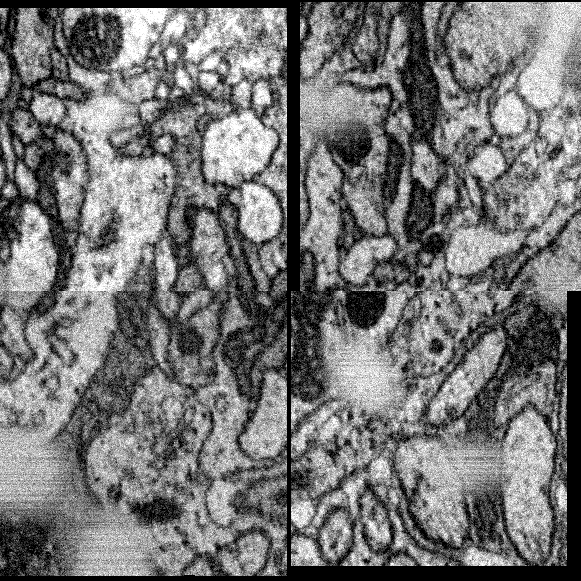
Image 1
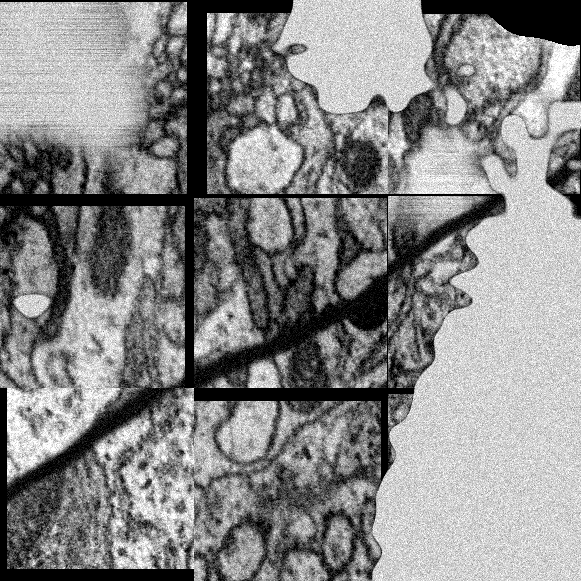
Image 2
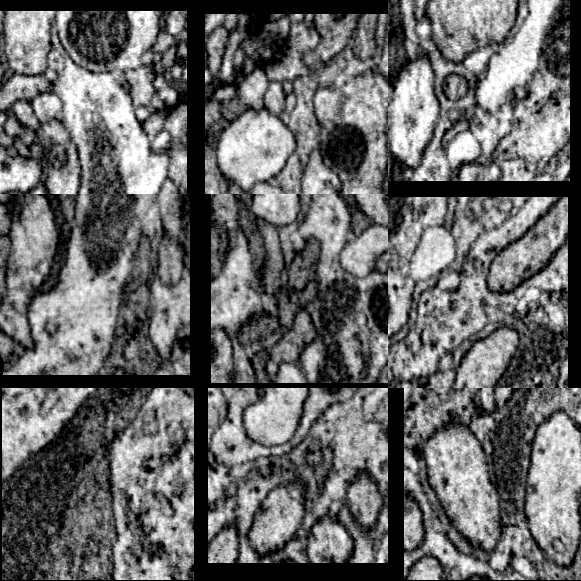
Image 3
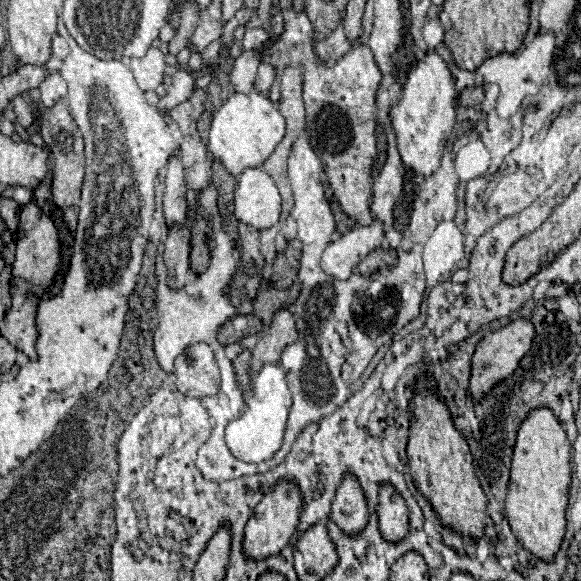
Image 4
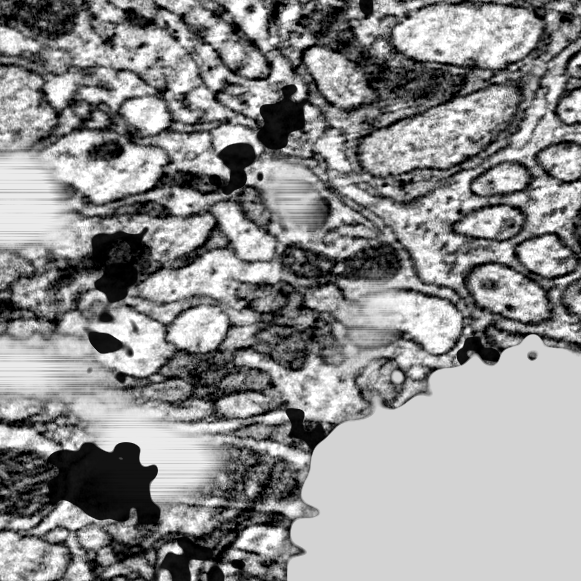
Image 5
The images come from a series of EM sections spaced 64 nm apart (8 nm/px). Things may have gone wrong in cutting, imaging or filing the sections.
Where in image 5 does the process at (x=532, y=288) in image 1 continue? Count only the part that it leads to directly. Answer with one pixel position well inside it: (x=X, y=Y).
(x=211, y=21)

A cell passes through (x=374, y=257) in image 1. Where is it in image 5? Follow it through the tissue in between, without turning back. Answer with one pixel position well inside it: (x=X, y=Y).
(x=250, y=243)

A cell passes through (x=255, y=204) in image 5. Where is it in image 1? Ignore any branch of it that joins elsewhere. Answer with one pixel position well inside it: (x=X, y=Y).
(x=389, y=271)

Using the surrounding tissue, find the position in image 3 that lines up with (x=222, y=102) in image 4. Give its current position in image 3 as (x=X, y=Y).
(x=232, y=115)

